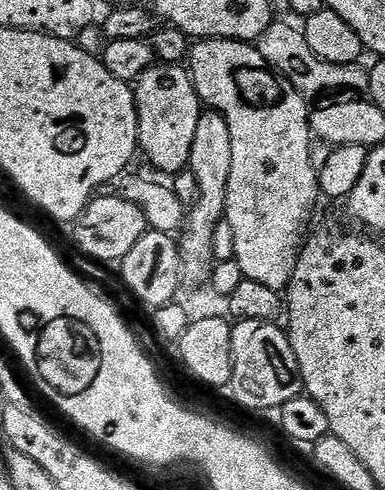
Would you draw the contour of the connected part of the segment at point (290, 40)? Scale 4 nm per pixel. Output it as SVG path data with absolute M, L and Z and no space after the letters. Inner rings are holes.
M281 19L274 20L273 24L267 27L267 31L261 40L256 42L255 48L261 52L263 59L273 69L276 69L282 77L286 77L294 87L306 98L312 99L320 93L325 93L328 89L361 89L368 90L369 75L360 64L356 65L336 65L321 61L307 47L304 32L300 28L292 29L289 25L284 25Z

